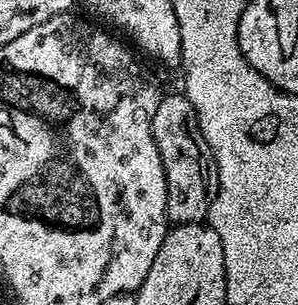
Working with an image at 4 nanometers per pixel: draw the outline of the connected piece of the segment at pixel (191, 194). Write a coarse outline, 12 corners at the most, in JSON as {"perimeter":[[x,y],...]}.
{"perimeter":[[164,93],[151,131],[168,223],[203,222],[213,152],[186,94]]}

